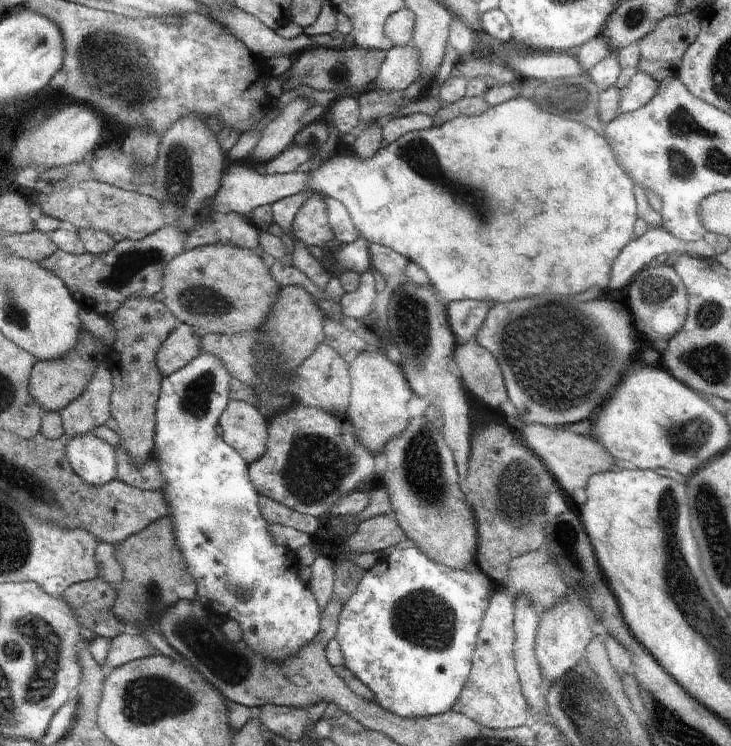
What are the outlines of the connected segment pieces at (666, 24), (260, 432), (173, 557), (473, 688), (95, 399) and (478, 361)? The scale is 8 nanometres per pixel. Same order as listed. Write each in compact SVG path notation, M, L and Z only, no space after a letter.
M698 8L694 11L680 12L659 20L656 28L638 41L640 48L639 70L646 72L648 76L659 83L664 78L678 76L683 54L688 50L688 46L696 40L701 29L700 23L704 18L704 13L703 8Z
M229 399L219 418L221 437L250 464L266 450L267 422L267 417L253 405Z
M170 516L151 522L146 530L119 542L114 558L122 566L124 574L115 586L116 597L112 612L116 618L131 625L132 633L140 634L142 628L155 624L157 616L176 602L197 600L196 584L186 572L184 556L180 554L180 548L172 534Z
M505 589L497 590L488 600L488 610L481 622L472 655L472 668L460 698L452 706L457 712L491 729L513 729L531 724L525 698L522 696L514 658L514 603Z
M101 363L80 398L65 406L59 414L65 436L72 438L78 434L92 432L94 428L106 424L112 417L110 400L113 391L113 378L108 364Z
M476 340L468 341L464 344L458 342L454 350L454 369L462 380L464 388L470 390L474 396L478 396L486 406L499 408L502 402L508 400L504 377L500 370L500 365L496 359Z

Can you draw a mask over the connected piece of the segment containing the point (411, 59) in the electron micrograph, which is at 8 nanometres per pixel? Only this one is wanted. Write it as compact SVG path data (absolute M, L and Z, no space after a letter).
M408 44L387 51L373 84L377 90L406 90L418 78L418 50Z

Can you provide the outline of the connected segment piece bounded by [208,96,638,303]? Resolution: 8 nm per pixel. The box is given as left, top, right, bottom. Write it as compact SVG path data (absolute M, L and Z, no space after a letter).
M520 96L494 107L488 107L488 110L480 116L460 116L441 125L436 124L428 129L403 134L396 142L380 148L372 158L366 158L366 160L361 160L360 156L355 154L344 156L333 152L330 159L327 159L310 174L292 170L262 175L245 161L226 162L220 180L220 188L218 188L216 196L212 196L208 206L226 204L232 212L246 215L250 214L252 210L256 210L258 206L274 204L282 198L296 195L302 190L308 189L341 202L348 210L356 230L364 238L367 238L369 243L387 246L399 252L409 262L415 262L420 268L423 268L430 278L431 285L446 303L468 299L484 300L484 302L490 302L490 300L492 302L510 302L510 300L532 298L532 296L542 296L542 294L568 296L568 294L584 292L588 288L606 290L610 286L612 264L624 246L632 240L634 224L638 218L636 198L634 197L634 181L626 176L626 172L618 164L617 156L610 150L608 142L586 124L582 126L582 122L544 112L532 100Z

